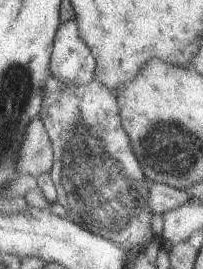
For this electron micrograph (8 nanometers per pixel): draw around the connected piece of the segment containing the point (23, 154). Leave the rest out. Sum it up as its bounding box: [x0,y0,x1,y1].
[17,116,55,175]

